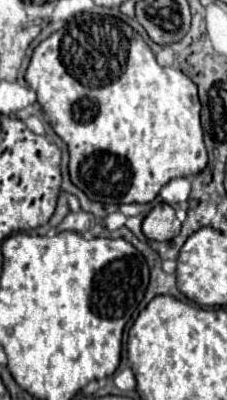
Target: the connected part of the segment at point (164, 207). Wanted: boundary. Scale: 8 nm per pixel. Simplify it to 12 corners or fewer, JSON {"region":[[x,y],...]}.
{"region":[[157,203],[143,219],[143,233],[169,241],[181,229],[175,209]]}

